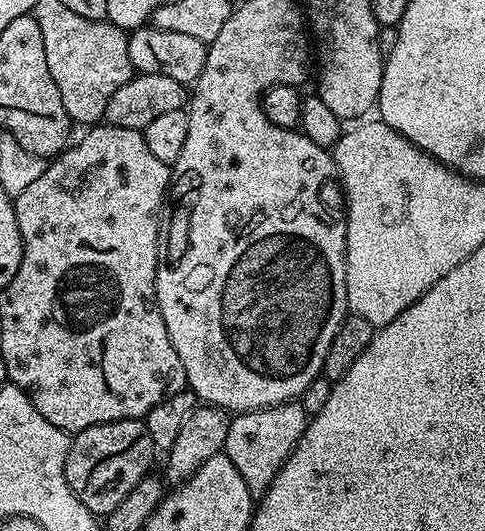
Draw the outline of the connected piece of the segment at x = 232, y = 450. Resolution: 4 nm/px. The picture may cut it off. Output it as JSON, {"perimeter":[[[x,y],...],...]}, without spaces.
{"perimeter":[[[302,403],[278,404],[272,408],[258,408],[252,412],[241,412],[230,417],[223,443],[222,455],[237,466],[237,474],[245,478],[245,486],[253,494],[267,491],[273,478],[283,468],[289,454],[297,446],[301,434],[307,428],[307,411]]]}

